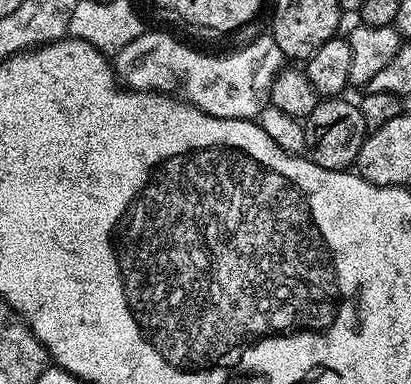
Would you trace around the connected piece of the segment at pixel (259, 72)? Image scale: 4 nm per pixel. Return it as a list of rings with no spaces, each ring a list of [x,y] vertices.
[[[144,31],[123,49],[113,54],[114,72],[129,88],[139,91],[153,91],[190,102],[200,111],[213,117],[227,117],[249,121],[257,118],[270,100],[270,88],[276,75],[284,68],[284,58],[280,47],[274,41],[262,41],[258,36],[251,40],[251,45],[238,49],[235,53],[226,53],[223,57],[213,57],[210,53],[197,53],[190,45],[169,37],[166,33]]]

